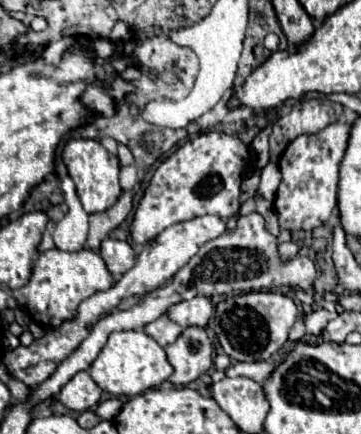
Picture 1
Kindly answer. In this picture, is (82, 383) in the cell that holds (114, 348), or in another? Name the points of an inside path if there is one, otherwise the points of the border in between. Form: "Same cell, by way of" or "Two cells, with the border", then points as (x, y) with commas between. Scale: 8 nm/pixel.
Two cells, with the border (88, 370), (89, 375), (91, 375), (91, 377), (93, 378), (93, 381), (95, 381), (95, 383), (104, 391), (104, 395)

